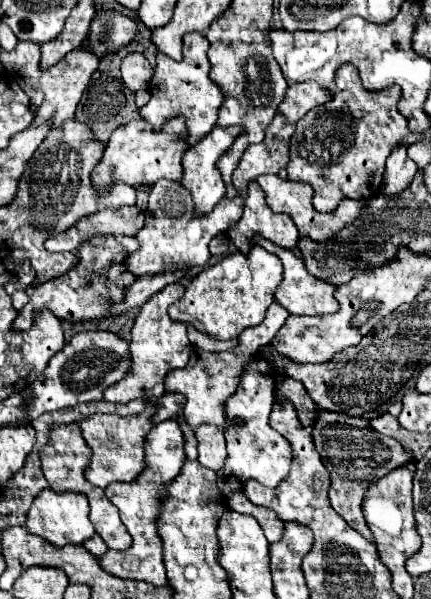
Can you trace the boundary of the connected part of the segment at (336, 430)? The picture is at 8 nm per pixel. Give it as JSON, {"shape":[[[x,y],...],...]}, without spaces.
{"shape":[[[316,408],[316,420],[312,424],[312,438],[316,444],[316,450],[322,458],[322,464],[330,472],[330,504],[332,508],[354,528],[358,530],[366,540],[374,540],[370,528],[366,526],[364,514],[362,514],[362,498],[364,492],[378,482],[382,476],[386,476],[390,470],[398,466],[406,466],[412,460],[412,454],[406,452],[398,440],[384,436],[358,416],[344,416],[338,412],[328,412]]]}

